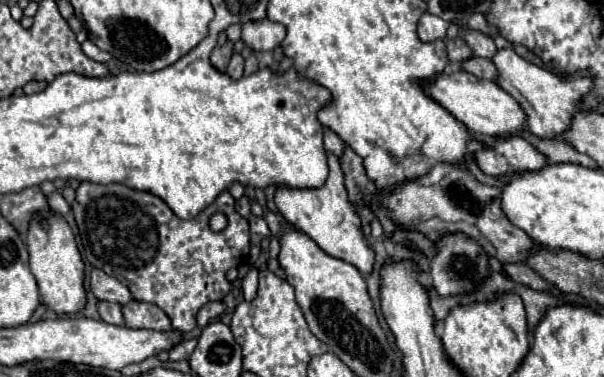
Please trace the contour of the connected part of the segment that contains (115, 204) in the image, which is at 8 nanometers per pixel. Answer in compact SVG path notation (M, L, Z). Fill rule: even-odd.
M83 181L77 187L77 199L71 205L75 213L75 221L79 227L81 243L85 249L87 261L103 269L107 275L117 277L127 283L131 295L135 301L145 301L145 303L155 303L161 307L169 319L173 329L177 331L191 331L197 327L195 315L197 311L209 303L209 301L221 301L229 289L231 283L227 281L227 271L242 264L247 264L251 243L249 243L249 223L235 211L235 199L231 197L229 191L223 191L215 203L211 203L207 209L203 209L195 219L183 221L179 219L165 201L161 201L157 195L147 193L147 191L137 191L131 189L123 183L109 183L109 185L99 185L91 181ZM217 211L223 211L229 219L229 225L221 233L213 233L209 229L209 217Z

